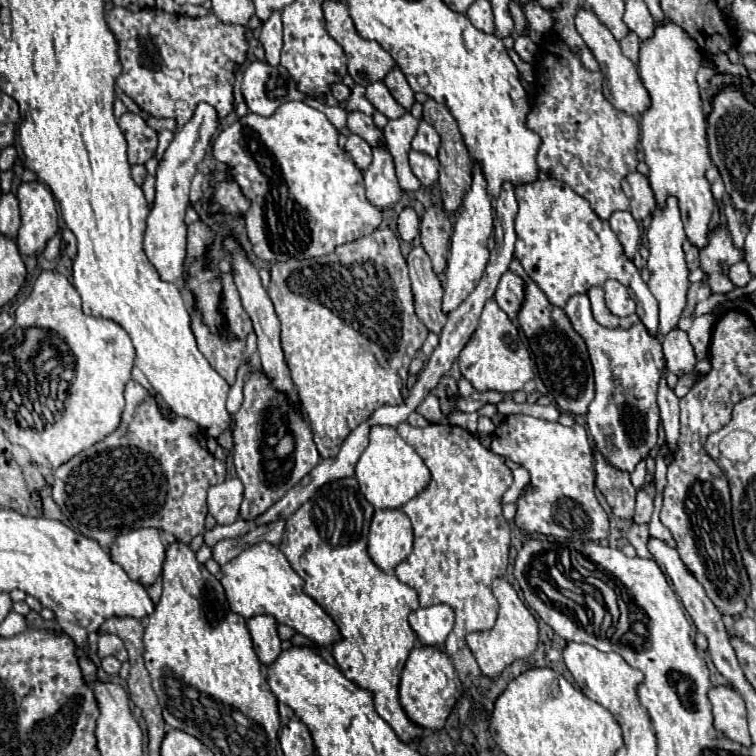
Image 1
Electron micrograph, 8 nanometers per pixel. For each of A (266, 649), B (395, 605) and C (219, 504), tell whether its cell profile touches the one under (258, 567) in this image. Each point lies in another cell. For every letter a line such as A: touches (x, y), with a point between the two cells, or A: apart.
A: touches (266, 614)
B: touches (310, 596)
C: apart

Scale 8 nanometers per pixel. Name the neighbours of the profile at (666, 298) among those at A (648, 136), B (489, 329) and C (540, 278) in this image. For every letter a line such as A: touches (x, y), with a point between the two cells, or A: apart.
A: touches (678, 210)
B: apart
C: touches (657, 306)

